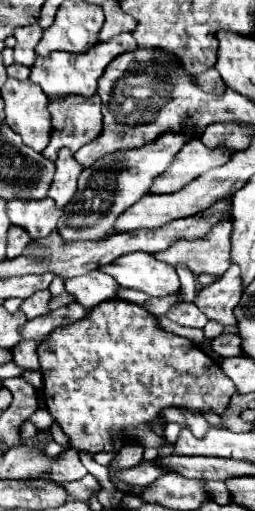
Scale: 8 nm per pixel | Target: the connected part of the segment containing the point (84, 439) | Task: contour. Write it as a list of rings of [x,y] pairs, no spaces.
[[[123,299],[101,301],[97,307],[89,309],[81,321],[53,329],[51,335],[39,343],[37,353],[41,361],[43,395],[47,399],[45,405],[65,435],[71,439],[71,447],[77,451],[115,451],[111,429],[123,431],[161,423],[161,411],[167,407],[223,415],[229,409],[233,393],[237,391],[233,381],[223,375],[213,357],[205,355],[189,339],[163,331],[155,315],[151,315],[145,307]]]

